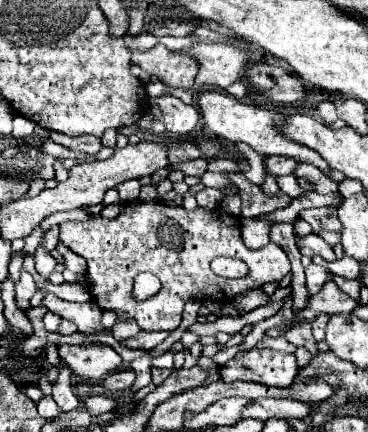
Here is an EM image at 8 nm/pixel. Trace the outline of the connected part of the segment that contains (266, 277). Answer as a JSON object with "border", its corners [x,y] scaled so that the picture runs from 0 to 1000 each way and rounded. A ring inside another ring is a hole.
{"border":[[[353,465],[337,470],[332,493],[310,507],[250,507],[250,512],[179,512],[163,521],[163,558],[190,572],[201,586],[223,590],[239,609],[239,641],[250,646],[250,678],[272,715],[310,715],[321,734],[359,734],[375,743],[375,752],[397,766],[473,766],[489,752],[489,729],[511,692],[538,697],[630,697],[641,683],[701,669],[717,655],[761,650],[788,627],[788,604],[772,576],[750,563],[728,563],[712,576],[674,576],[652,544],[652,507],[636,498],[620,498],[609,488],[565,488],[554,479],[533,479],[527,488],[511,488],[500,479],[451,475],[446,465]],[[592,590],[625,590],[636,600],[652,600],[674,613],[674,637],[658,646],[609,646],[576,632],[571,604]],[[413,627],[440,655],[440,669],[429,683],[418,683],[408,697],[364,697],[359,692],[359,650],[375,632]]]}

